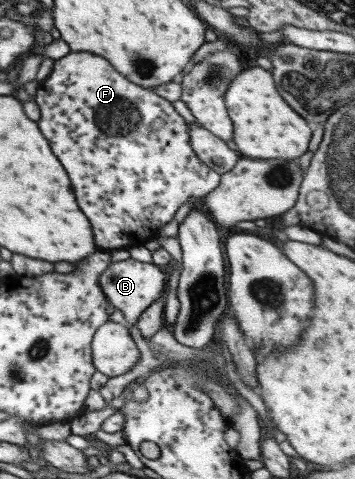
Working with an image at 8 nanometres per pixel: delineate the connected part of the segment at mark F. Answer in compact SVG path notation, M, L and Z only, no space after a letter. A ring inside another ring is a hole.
M80 51L70 52L60 59L53 60L51 72L48 76L38 83L35 91L34 102L38 106L40 118L38 129L42 131L42 135L48 139L52 153L58 157L58 161L62 163L62 167L69 177L71 188L76 195L76 203L80 207L80 211L86 215L86 219L90 221L90 229L94 243L100 250L112 251L113 249L125 249L130 247L143 246L146 241L153 241L157 235L158 229L173 218L176 209L182 205L188 197L194 197L195 203L199 202L203 196L208 195L220 181L220 174L208 169L192 151L189 146L189 137L187 134L187 126L182 117L172 108L170 102L165 101L162 97L158 97L151 89L144 89L142 86L134 85L122 75L118 75L103 57L98 57L93 53Z

